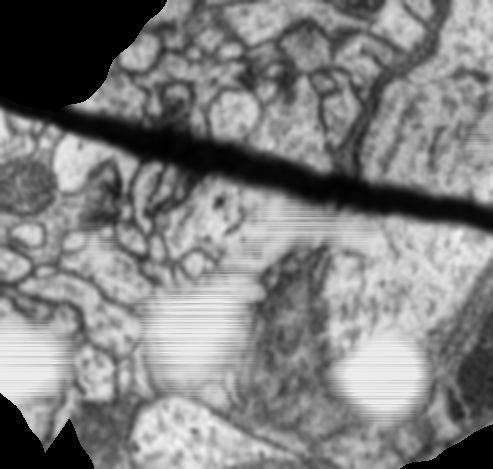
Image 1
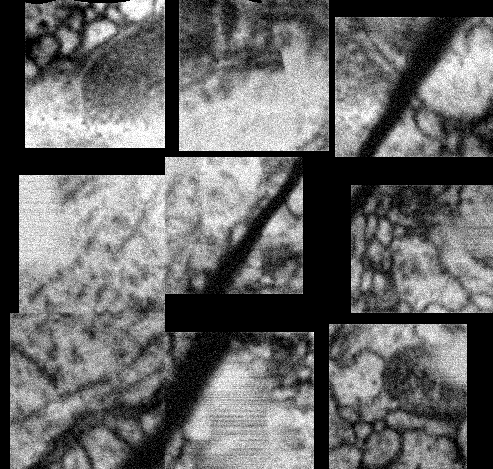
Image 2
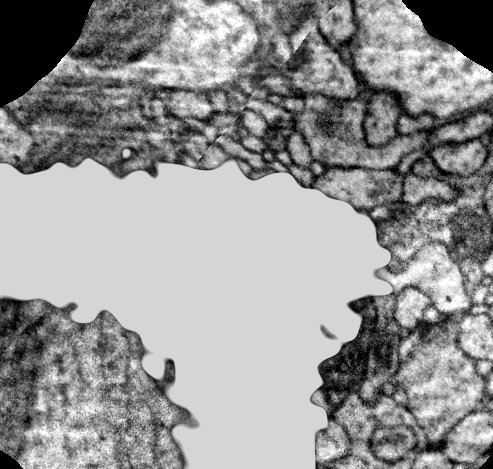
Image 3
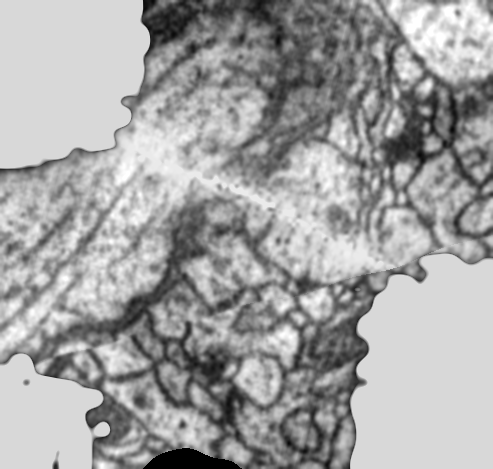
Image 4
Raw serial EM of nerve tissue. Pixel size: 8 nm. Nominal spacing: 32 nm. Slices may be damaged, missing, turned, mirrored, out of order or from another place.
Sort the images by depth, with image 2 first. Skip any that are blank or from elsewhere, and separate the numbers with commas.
2, 1, 4, 3

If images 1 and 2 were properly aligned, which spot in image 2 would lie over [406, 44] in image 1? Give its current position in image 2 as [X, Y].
[103, 429]

